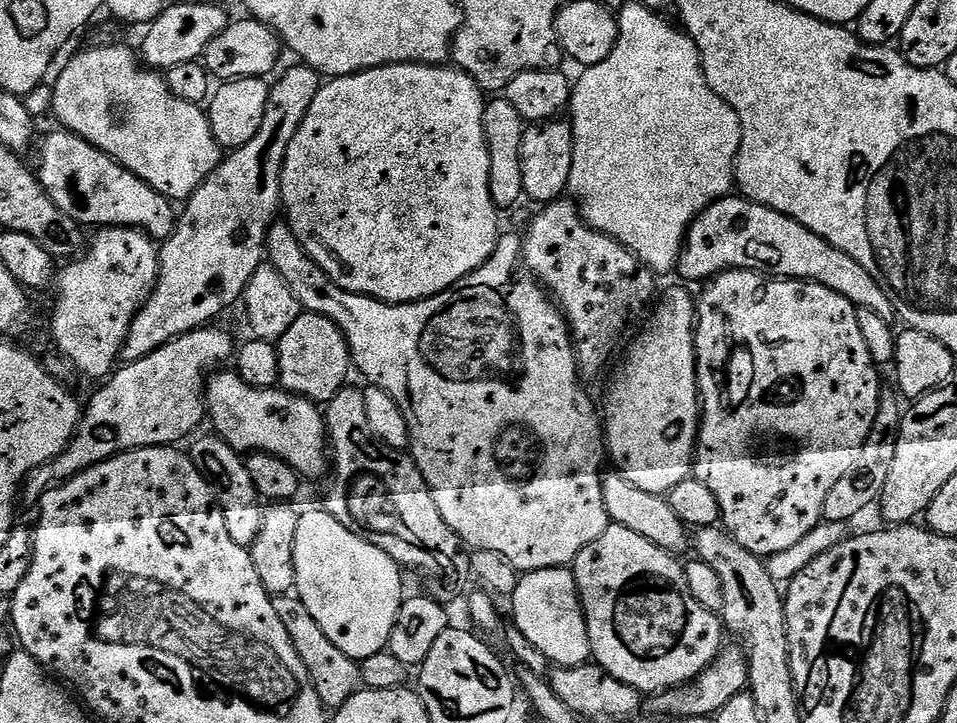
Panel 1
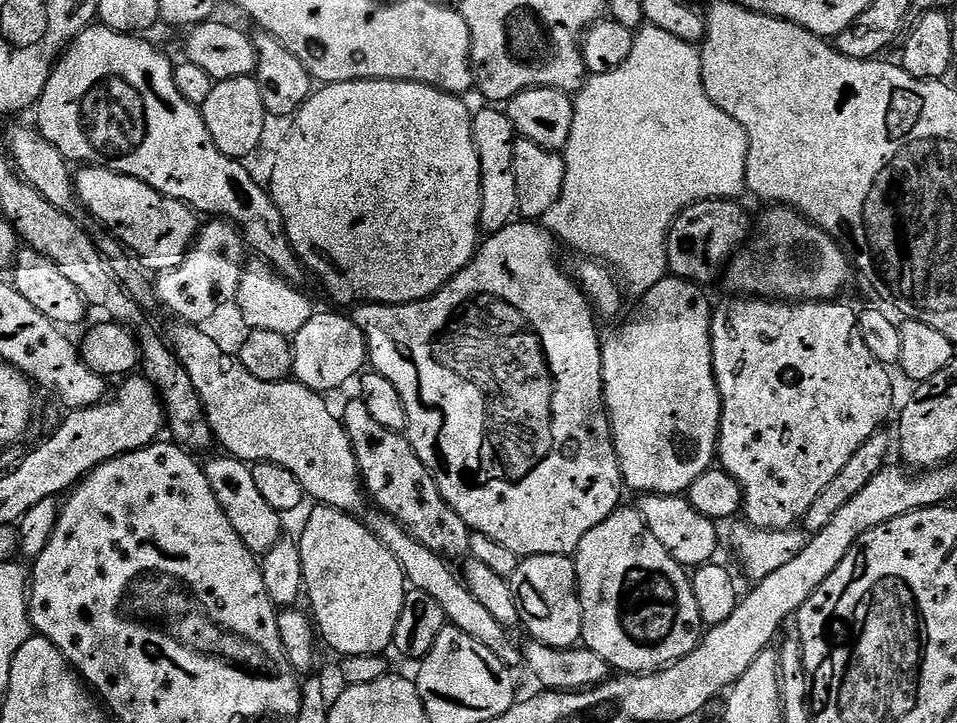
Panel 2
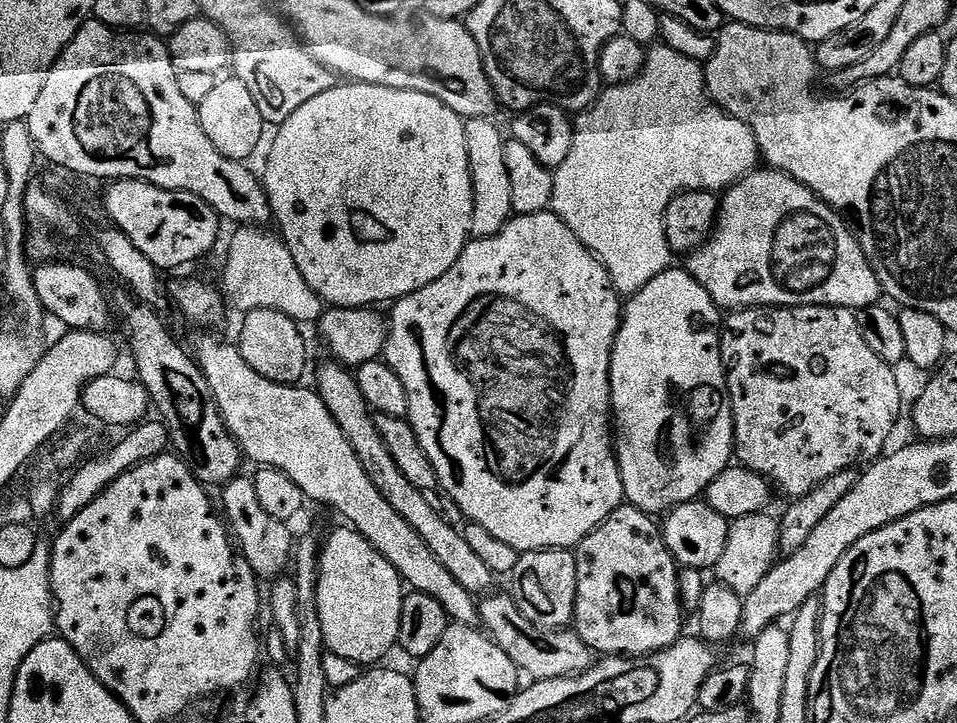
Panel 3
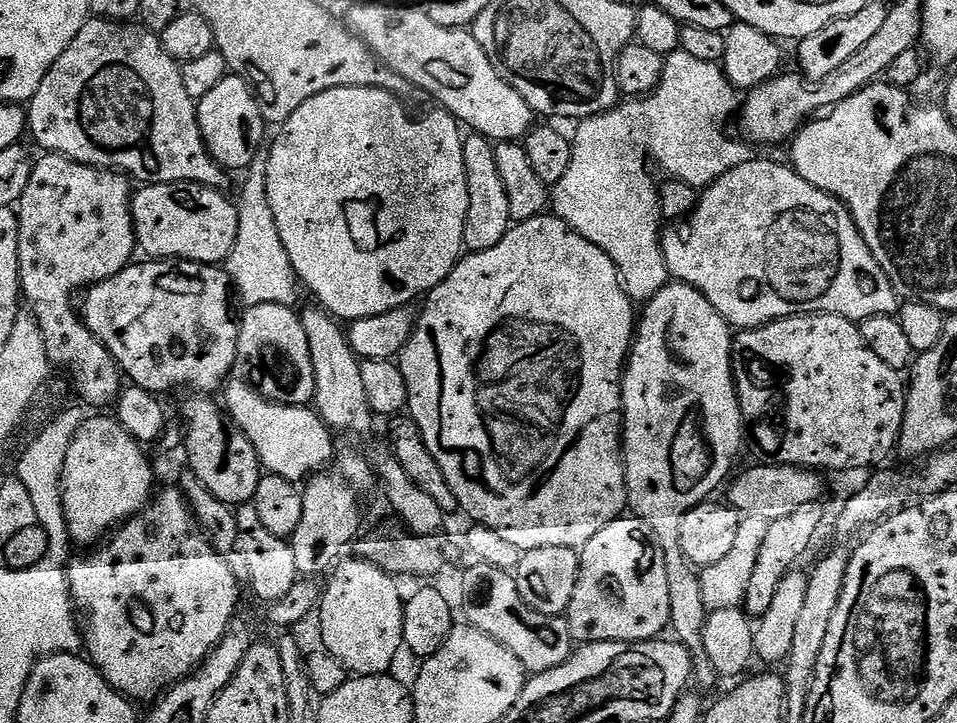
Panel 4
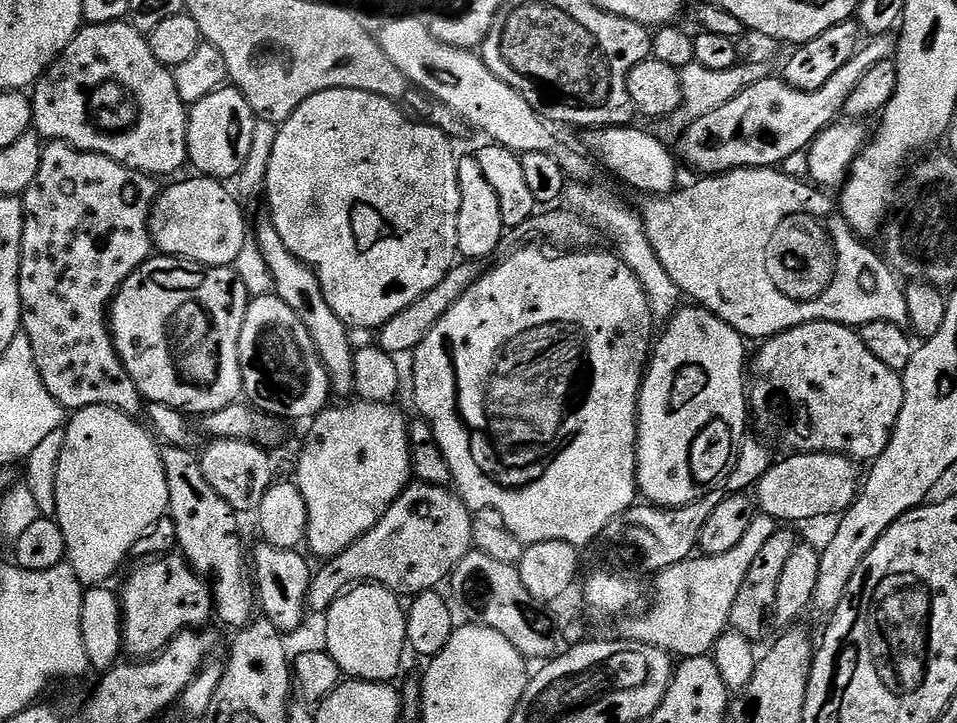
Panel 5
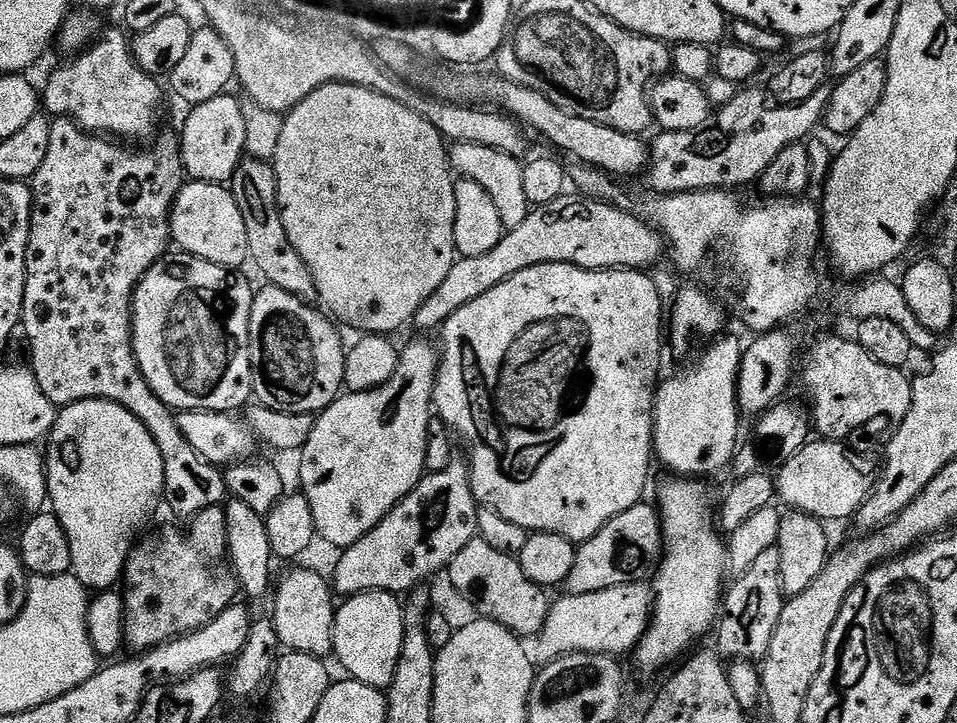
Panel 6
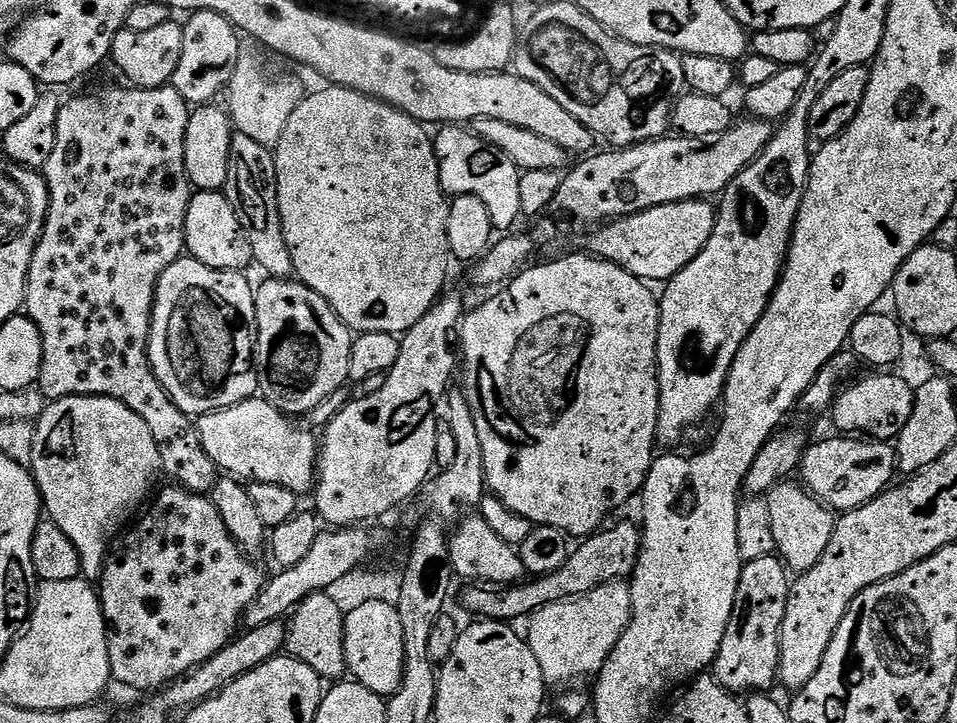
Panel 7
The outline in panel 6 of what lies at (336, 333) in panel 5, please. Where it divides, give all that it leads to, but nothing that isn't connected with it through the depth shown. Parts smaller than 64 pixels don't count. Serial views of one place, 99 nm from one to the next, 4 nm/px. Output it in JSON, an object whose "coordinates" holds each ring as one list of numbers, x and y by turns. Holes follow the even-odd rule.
{"coordinates":[[245,158,232,175,230,187,238,202,238,210,242,210,242,219,246,222,248,260,256,263,257,270,268,279,265,281,271,287,286,290,300,300,315,301,317,294,314,278,308,273,306,262,302,262,298,250,290,246,290,238,286,238,286,226,282,226,275,167,266,160]]}

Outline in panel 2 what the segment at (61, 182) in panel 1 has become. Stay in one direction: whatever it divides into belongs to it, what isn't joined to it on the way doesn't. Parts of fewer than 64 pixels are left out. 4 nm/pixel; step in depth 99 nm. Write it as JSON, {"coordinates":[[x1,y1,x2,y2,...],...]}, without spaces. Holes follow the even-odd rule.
{"coordinates":[[84,166,79,170,81,172,77,171,74,176,74,192,80,203,88,209,89,217,96,219,97,216,129,253,137,252,132,254,141,261,149,260,150,263,160,264,164,268,182,263,184,255,188,253,198,235,198,216,193,209,180,200,163,196,158,190,133,176,123,176,121,172,112,172,103,166]]}

